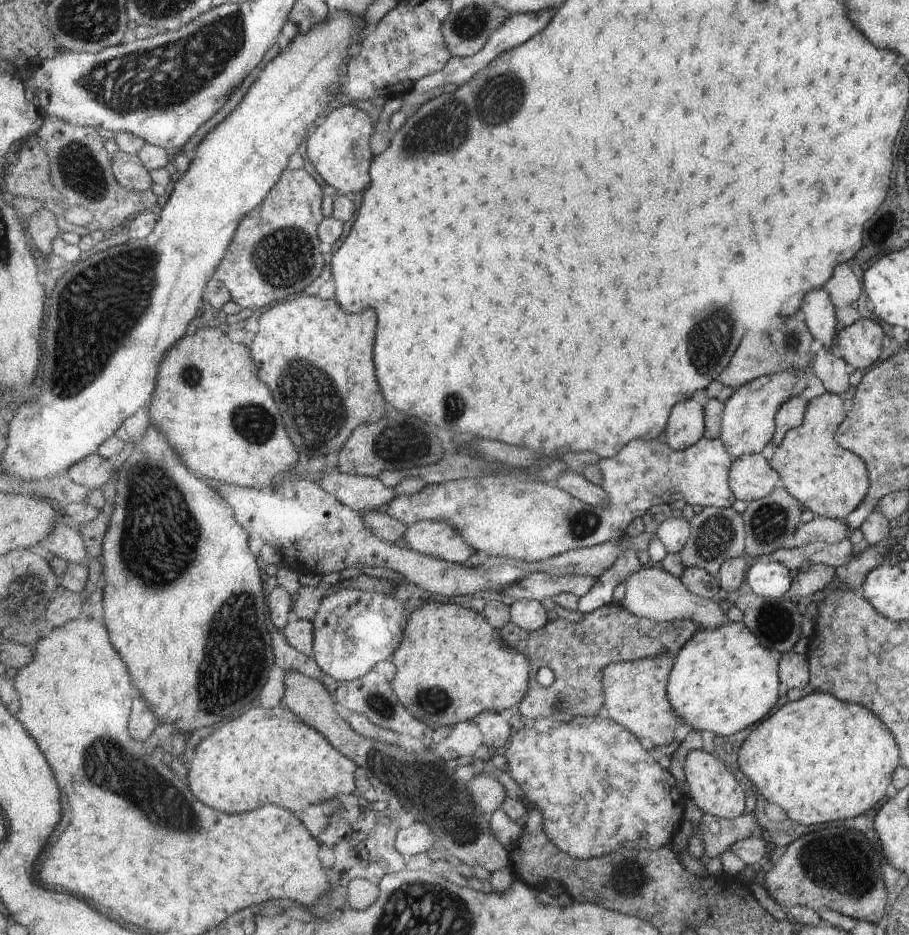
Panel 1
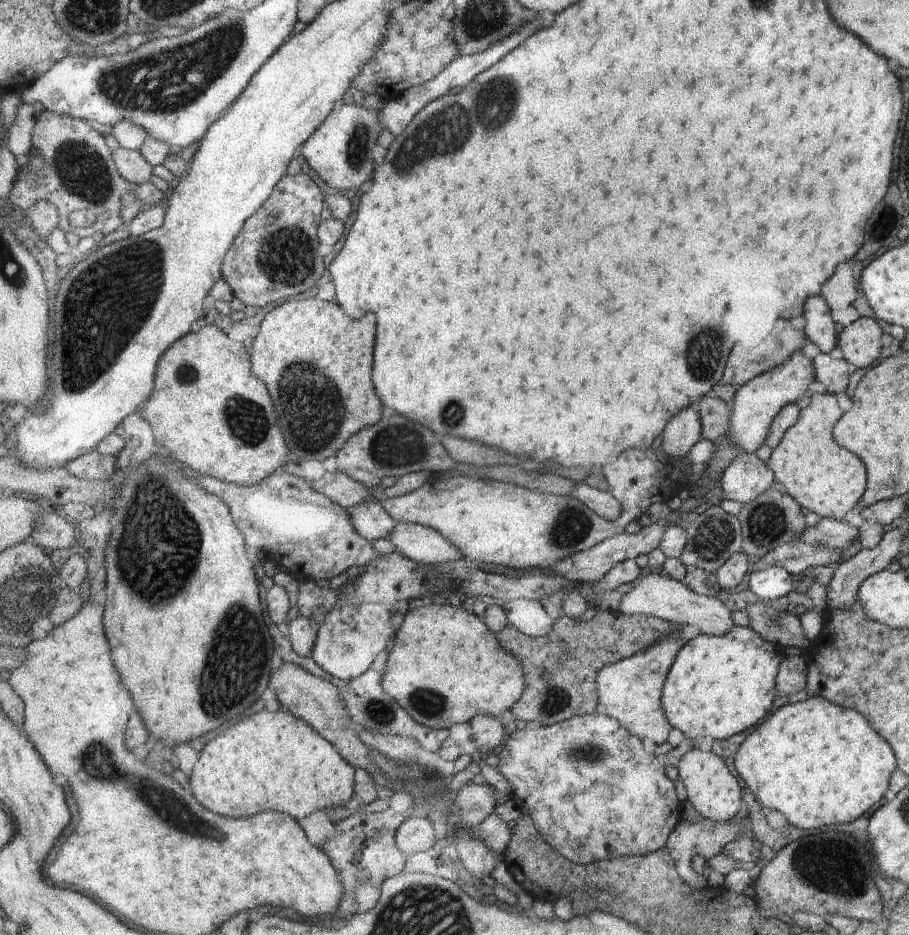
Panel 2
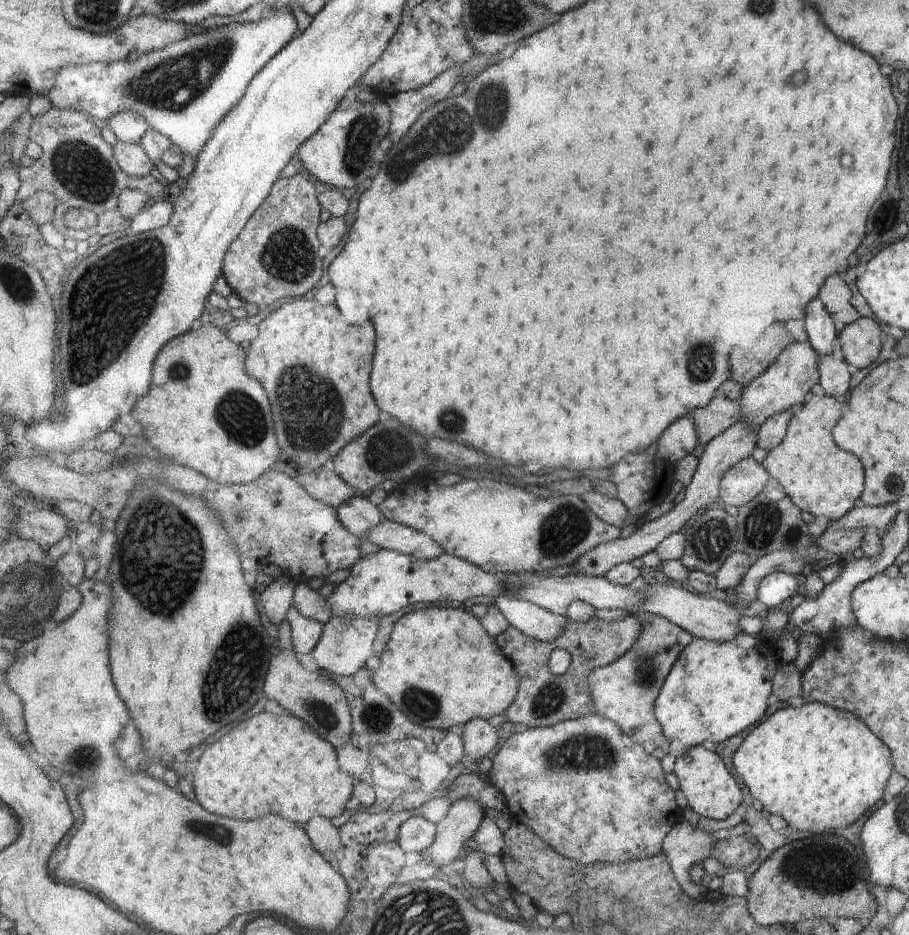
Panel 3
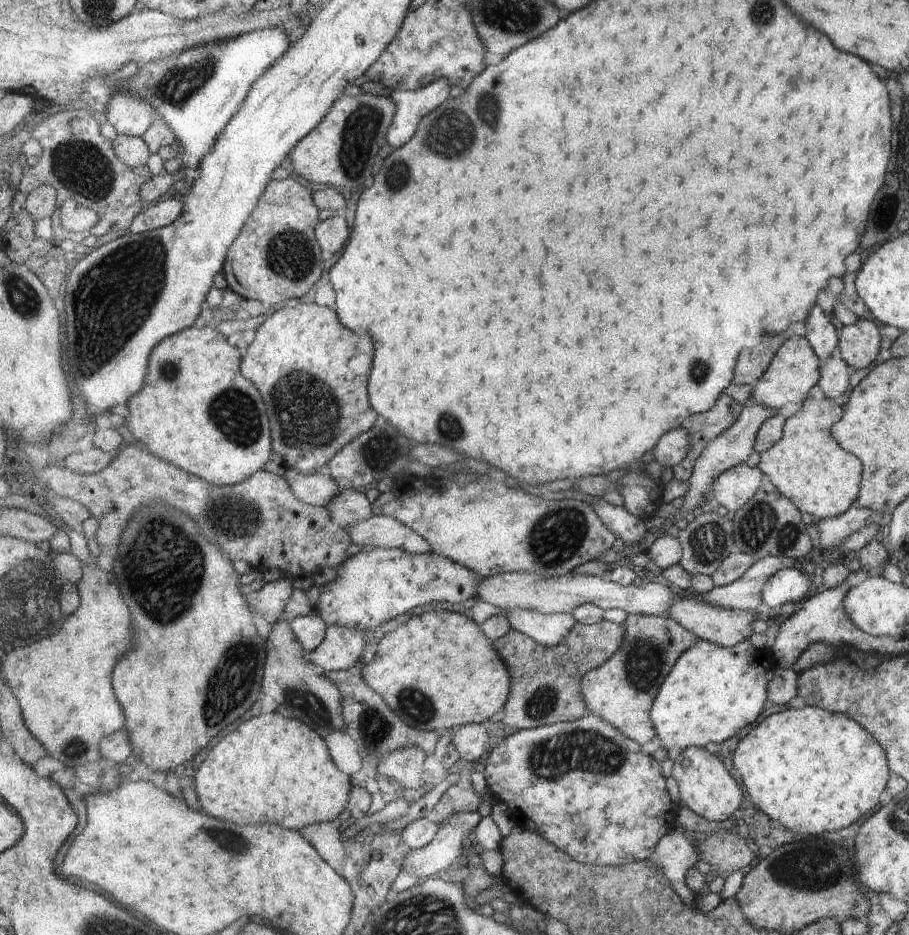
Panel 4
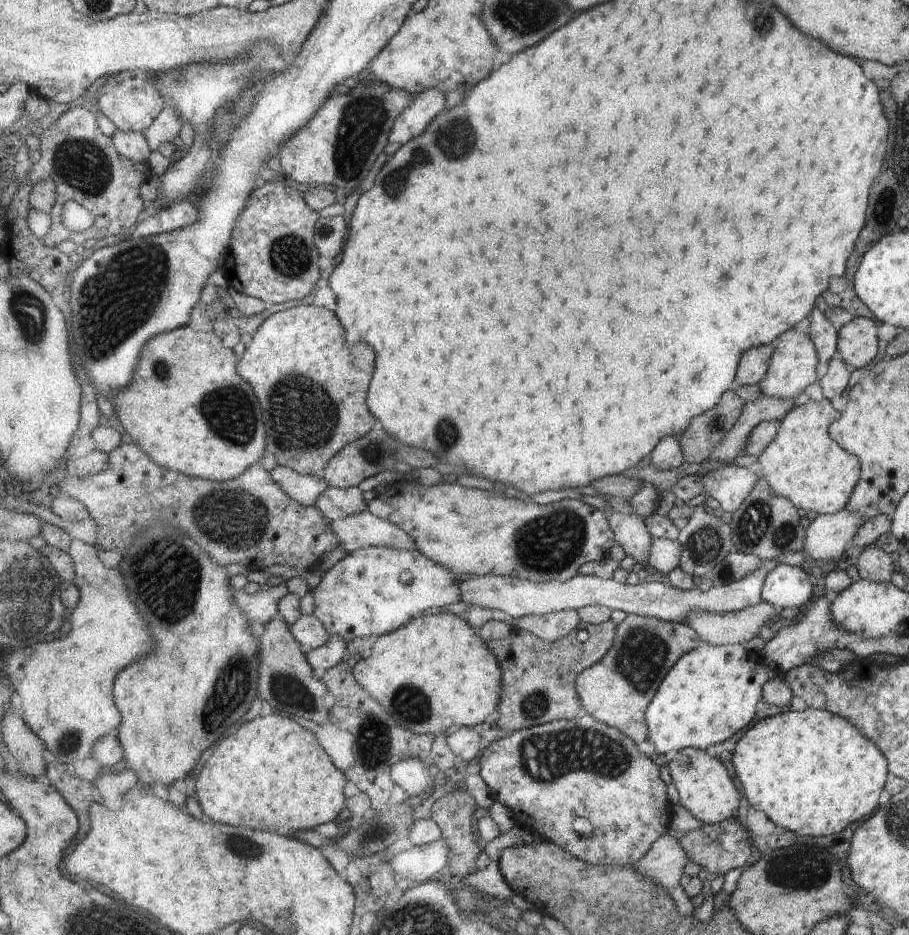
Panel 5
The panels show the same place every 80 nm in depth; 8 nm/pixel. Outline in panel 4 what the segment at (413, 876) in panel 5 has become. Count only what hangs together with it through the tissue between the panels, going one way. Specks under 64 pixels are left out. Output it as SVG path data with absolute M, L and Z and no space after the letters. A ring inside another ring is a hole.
M461 811L450 819L447 826L443 826L437 833L437 838L429 846L421 847L411 852L411 858L405 858L402 869L413 876L424 878L435 877L439 872L454 868L467 843L466 837L474 832L476 826L482 821L479 811Z

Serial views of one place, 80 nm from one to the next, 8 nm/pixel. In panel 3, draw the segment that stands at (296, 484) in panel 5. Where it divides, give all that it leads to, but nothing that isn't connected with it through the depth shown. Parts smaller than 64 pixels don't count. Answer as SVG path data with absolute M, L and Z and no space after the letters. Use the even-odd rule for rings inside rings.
M334 471L299 473L295 478L315 500L332 507L337 508L353 495L357 495L357 491Z

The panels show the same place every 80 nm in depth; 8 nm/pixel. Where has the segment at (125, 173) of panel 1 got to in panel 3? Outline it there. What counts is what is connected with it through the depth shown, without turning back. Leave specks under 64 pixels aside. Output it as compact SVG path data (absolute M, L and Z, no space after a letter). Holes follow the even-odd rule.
M117 140L114 155L119 166L134 177L144 177L151 172L151 157L142 149L140 143L126 143Z

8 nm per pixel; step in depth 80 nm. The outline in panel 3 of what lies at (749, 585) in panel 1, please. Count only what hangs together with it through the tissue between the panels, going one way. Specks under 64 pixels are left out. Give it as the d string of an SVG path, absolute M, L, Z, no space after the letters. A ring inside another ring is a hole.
M773 571L759 581L756 599L761 604L765 604L767 609L773 610L780 602L796 594L796 590L795 575L783 571Z

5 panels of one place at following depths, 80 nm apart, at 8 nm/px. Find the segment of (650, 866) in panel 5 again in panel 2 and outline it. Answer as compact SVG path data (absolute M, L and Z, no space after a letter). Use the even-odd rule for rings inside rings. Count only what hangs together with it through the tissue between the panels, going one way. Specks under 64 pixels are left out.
M701 818L697 823L689 822L689 820L683 819L678 826L674 828L666 848L673 857L675 868L677 868L677 872L679 872L679 878L684 880L687 886L693 887L695 890L703 890L707 888L706 875L694 873L690 866L691 858L693 858L695 854L699 854L699 856L709 859L716 854L719 854L722 848L729 841L739 837L739 834L737 833L738 826L739 824L729 822L726 822L725 824Z

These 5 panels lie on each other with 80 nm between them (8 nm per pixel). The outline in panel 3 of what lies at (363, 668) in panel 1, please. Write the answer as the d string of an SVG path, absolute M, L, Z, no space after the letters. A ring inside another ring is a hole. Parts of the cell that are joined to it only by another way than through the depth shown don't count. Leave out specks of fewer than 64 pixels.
M333 617L325 624L325 630L317 648L312 656L320 669L328 670L336 675L354 675L365 667L369 656L373 656L373 644L377 640L379 632L378 621L380 617L373 619L355 617L354 620L347 617Z

